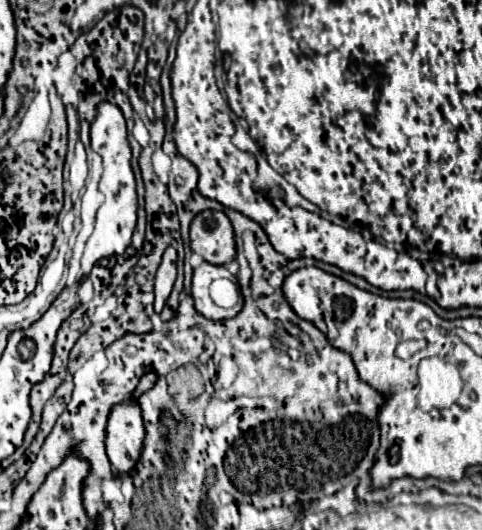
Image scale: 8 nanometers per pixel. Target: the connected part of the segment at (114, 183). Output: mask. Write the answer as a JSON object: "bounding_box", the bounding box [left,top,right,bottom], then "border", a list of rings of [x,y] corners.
{"bounding_box":[80,104,136,270],"border":[[[114,104],[98,106],[98,116],[90,128],[90,140],[92,140],[92,150],[102,156],[102,166],[104,166],[100,188],[98,188],[104,194],[104,202],[98,208],[96,228],[92,236],[88,238],[82,260],[80,260],[82,266],[90,266],[92,270],[92,266],[100,258],[122,254],[130,246],[130,238],[136,228],[136,182],[134,182],[134,172],[130,166],[132,148],[126,138],[126,120],[118,106]]]}

